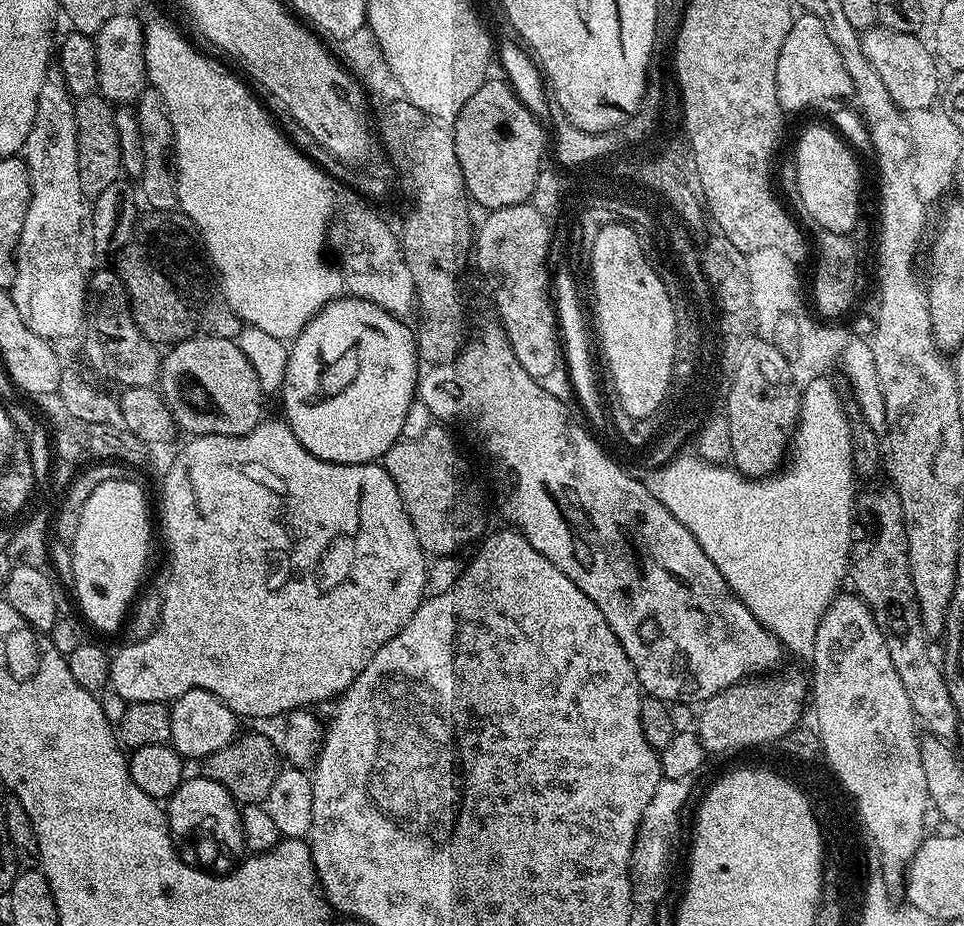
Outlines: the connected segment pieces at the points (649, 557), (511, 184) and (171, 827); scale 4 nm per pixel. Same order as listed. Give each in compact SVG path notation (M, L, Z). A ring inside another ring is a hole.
M495 327L482 329L473 340L471 337L456 353L454 359L447 360L444 364L431 365L427 369L428 373L425 376L423 373L419 377L418 400L428 407L430 415L440 419L437 421L457 420L460 424L472 424L485 454L492 459L492 468L496 471L497 478L500 479L500 508L508 515L507 523L515 526L528 539L530 546L534 546L534 550L542 554L542 558L550 558L550 562L554 562L554 566L558 566L558 570L562 570L562 574L566 574L566 578L570 578L570 582L574 582L574 586L578 586L578 590L582 590L582 594L586 594L586 598L590 598L594 606L598 606L598 610L602 610L602 618L610 622L610 630L614 630L614 634L622 642L626 650L626 658L630 658L641 689L647 695L657 696L660 700L687 702L696 706L714 694L739 684L742 680L771 673L768 671L779 662L780 652L782 653L779 638L767 632L758 622L758 618L754 618L754 614L746 610L744 603L730 590L726 578L718 574L718 566L714 566L714 562L706 558L694 534L690 534L690 530L686 530L686 526L682 526L682 522L678 522L678 518L674 518L674 514L670 514L670 510L662 506L655 491L649 485L647 488L642 481L635 480L622 465L615 464L604 453L603 446L595 440L596 436L591 431L583 432L578 425L572 424L563 402L558 397L551 396L544 389L545 385L541 381L526 374L526 370L518 366L518 358L514 358L514 350L506 338L503 327Z
M500 78L485 79L483 86L474 94L474 98L470 98L466 106L462 106L454 121L452 132L456 157L464 175L464 187L475 203L477 200L484 210L491 210L531 201L534 182L545 163L543 126L545 125L532 116L530 110L516 97L512 85Z
M203 774L189 775L180 781L178 790L166 801L168 833L172 835L176 850L187 864L208 870L216 856L229 856L232 862L245 855L244 835L238 802L218 782Z

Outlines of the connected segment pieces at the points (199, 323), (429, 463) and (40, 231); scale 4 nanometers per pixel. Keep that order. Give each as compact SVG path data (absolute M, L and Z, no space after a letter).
M173 210L170 212L147 213L149 216L139 221L132 241L120 249L115 257L114 271L120 275L124 288L128 292L128 299L132 301L132 317L142 330L142 334L151 344L157 346L171 346L181 344L195 336L213 336L235 340L242 327L238 314L226 302L224 291L220 289L219 279L214 275L201 245L198 236L190 227L190 221L183 212Z
M436 427L440 428L424 428L409 440L397 440L382 463L390 478L394 478L394 486L398 486L402 506L425 553L451 556L467 544L475 545L485 535L484 504L455 438L444 429L447 427Z
M49 67L46 78L40 81L34 122L30 126L30 134L26 134L22 159L30 178L30 206L16 243L16 273L10 289L12 301L26 326L40 337L47 340L77 337L87 320L88 286L86 272L80 269L80 231L86 228L86 197L78 178L76 100L70 94L59 67Z

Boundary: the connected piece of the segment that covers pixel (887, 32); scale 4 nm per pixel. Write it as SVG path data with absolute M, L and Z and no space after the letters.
M877 26L867 28L860 41L862 54L866 54L866 59L870 61L870 66L874 66L874 70L878 70L878 75L884 77L884 82L900 104L909 108L930 108L937 103L942 92L942 80L940 84L940 76L936 73L938 60L919 35L902 34L898 30Z

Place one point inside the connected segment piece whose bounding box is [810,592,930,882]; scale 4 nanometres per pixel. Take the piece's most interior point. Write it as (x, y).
(864, 717)

